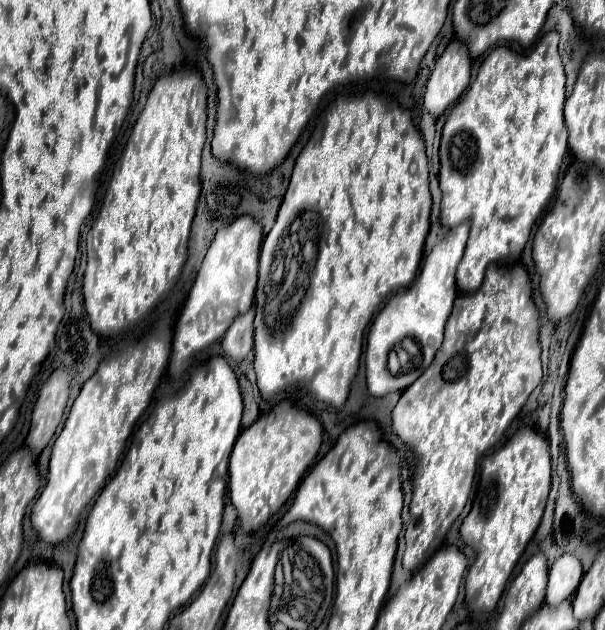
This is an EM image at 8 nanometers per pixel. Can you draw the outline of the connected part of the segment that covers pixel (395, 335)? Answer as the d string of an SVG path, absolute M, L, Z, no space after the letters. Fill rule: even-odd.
M463 222L455 228L451 228L443 236L443 240L435 244L431 254L425 258L423 268L421 268L417 280L411 284L411 288L391 296L389 302L383 306L383 310L375 316L375 320L369 328L369 334L367 334L367 352L365 352L367 388L373 396L385 396L393 390L405 390L435 358L435 352L439 350L439 346L443 342L445 322L447 322L453 302L457 298L455 270L463 258L467 238L469 238L469 222ZM407 336L413 336L415 340L419 340L419 346L423 352L423 362L413 372L407 372L401 376L391 376L391 372L387 370L387 354Z

